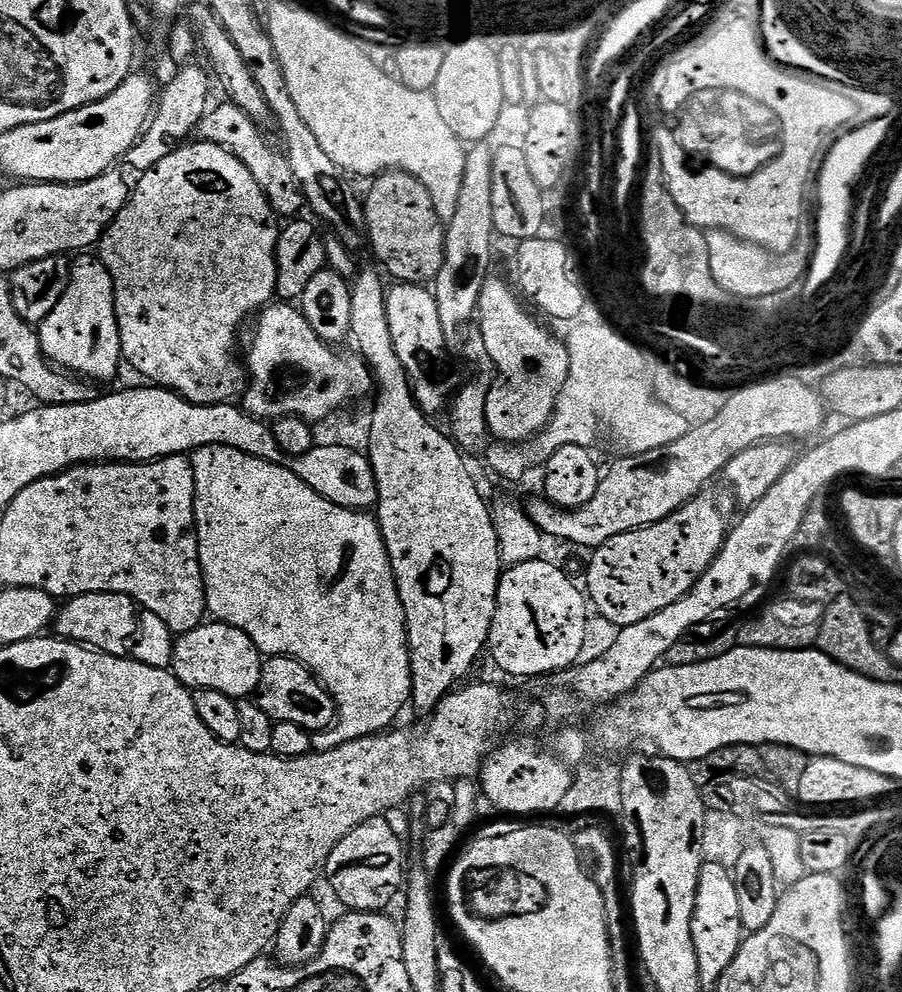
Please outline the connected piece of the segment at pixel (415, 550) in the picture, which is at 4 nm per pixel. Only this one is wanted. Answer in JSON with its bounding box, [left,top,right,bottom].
[348,267,502,718]

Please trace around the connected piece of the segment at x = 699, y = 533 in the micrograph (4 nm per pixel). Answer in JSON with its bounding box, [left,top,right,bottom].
[586,494,729,629]

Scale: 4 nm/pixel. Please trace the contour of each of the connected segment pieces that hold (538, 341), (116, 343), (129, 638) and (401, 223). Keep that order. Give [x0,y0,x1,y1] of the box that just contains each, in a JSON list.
[[475,274,570,446],[38,254,122,382],[54,592,141,656],[363,170,445,286]]

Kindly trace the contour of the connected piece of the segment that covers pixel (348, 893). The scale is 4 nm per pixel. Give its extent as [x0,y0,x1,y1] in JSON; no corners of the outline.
[324,816,406,912]

